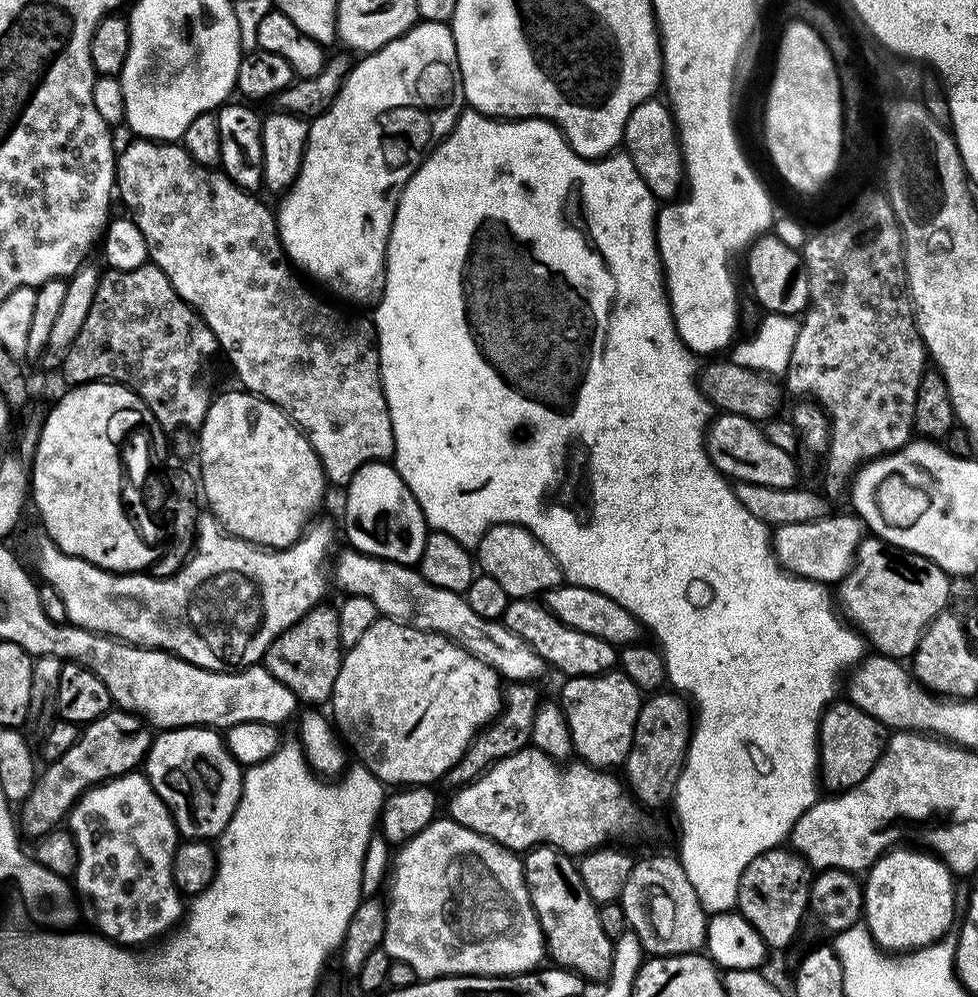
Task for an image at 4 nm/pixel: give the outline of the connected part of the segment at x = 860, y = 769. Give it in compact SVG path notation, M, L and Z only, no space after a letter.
M833 702L824 710L820 720L820 762L818 765L818 780L828 787L829 793L846 792L849 788L858 786L866 774L876 765L876 761L884 754L884 745L888 743L889 729L884 727L866 710L851 702Z

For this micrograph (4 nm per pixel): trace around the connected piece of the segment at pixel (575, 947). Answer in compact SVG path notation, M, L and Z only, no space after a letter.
M547 846L531 849L523 857L523 861L524 877L526 878L526 886L530 894L530 902L534 906L536 917L544 931L547 955L551 959L553 956L556 959L553 961L559 967L572 968L575 972L580 973L585 981L606 981L612 968L614 942L602 930L599 907L590 898L590 894L586 894L586 886L582 886L582 878L580 877L577 861L569 856L567 852L560 852L557 848L549 848Z

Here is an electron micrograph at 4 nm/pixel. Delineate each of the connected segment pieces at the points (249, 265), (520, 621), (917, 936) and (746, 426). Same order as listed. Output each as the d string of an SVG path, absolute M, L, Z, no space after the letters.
M129 139L125 148L119 149L116 157L116 187L118 200L129 208L130 218L142 230L148 247L148 259L156 264L170 278L170 286L178 290L181 298L192 307L197 314L204 319L206 326L214 334L217 345L228 351L228 360L240 379L239 387L245 392L252 392L269 400L273 406L282 409L289 420L308 437L312 448L320 455L320 461L324 467L324 479L329 485L340 484L346 486L354 478L354 474L362 466L377 462L388 462L395 457L396 439L394 438L394 426L390 422L390 410L386 402L384 384L380 380L380 345L376 338L376 330L371 319L363 320L360 316L347 316L340 308L319 300L294 271L293 265L284 255L284 247L280 244L280 231L276 228L276 217L273 209L267 208L253 193L239 188L234 181L229 180L223 171L204 168L194 158L190 158L188 151L180 142L161 142L158 140Z
M512 598L502 617L505 624L518 638L522 638L544 659L545 665L557 668L570 676L600 676L611 672L618 664L618 648L602 638L574 629L556 617L543 603L532 598Z
M904 848L901 852L896 852L897 850L888 850L885 851L884 855L868 869L866 873L866 879L864 880L863 887L863 896L864 896L864 907L863 907L863 923L869 930L870 935L876 941L877 948L883 950L888 954L907 954L917 948L925 948L928 944L934 944L938 940L943 940L949 935L948 927L952 924L952 919L957 919L958 908L956 912L956 888L952 885L952 880L954 881L954 874L948 867L944 864L943 860L939 856L933 854L928 850L920 850L924 852L911 852L910 849Z
M719 413L709 423L705 433L705 448L712 465L727 479L774 489L790 489L797 485L798 468L793 453L774 446L759 423L747 417Z

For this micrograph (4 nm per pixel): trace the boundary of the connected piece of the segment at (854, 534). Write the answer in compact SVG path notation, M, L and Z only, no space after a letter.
M827 514L820 519L801 524L782 525L775 529L772 547L782 567L794 576L816 580L825 586L839 585L856 563L856 551L865 539L866 528L855 515L833 516Z

